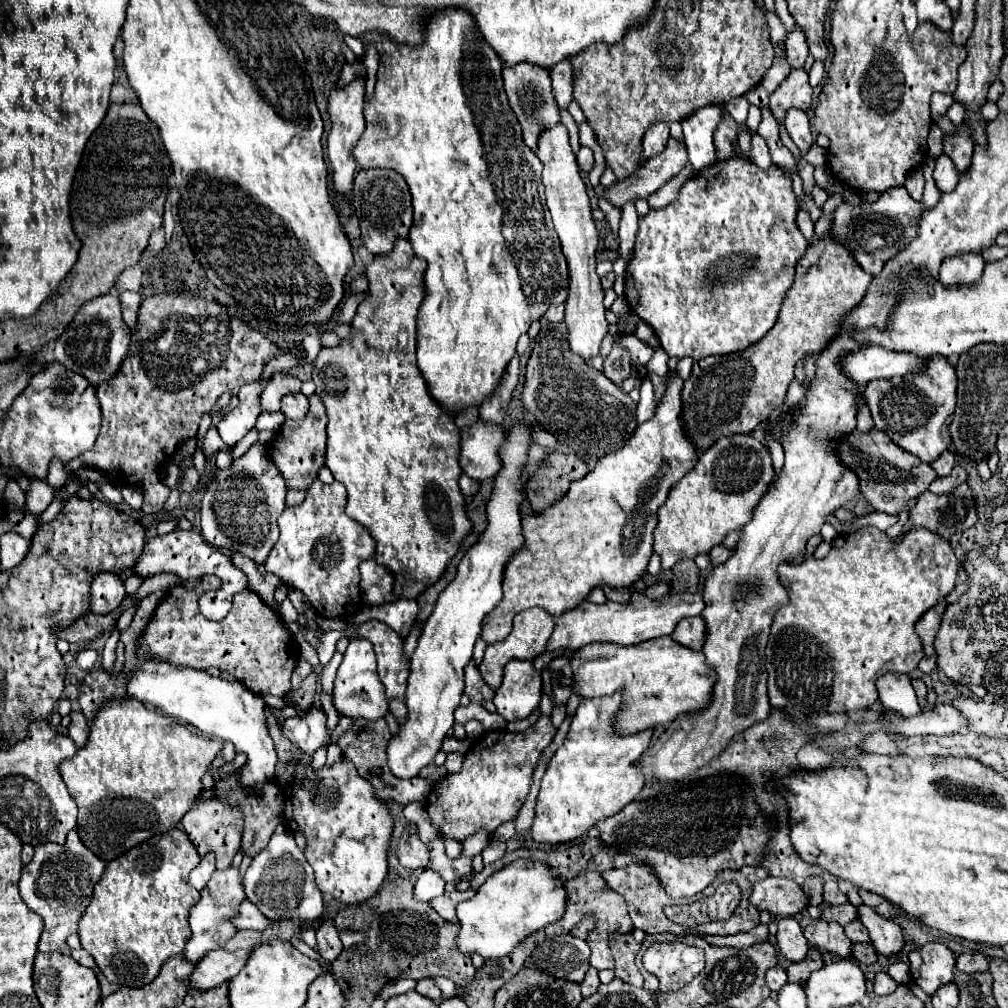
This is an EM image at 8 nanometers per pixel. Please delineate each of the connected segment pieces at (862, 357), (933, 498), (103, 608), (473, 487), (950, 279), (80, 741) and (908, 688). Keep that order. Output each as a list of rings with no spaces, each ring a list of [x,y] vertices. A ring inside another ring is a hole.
[[[880,346],[860,348],[840,358],[840,370],[844,370],[844,376],[848,376],[858,388],[864,388],[868,382],[878,378],[894,378],[908,372],[922,372],[924,364],[924,358],[916,358],[914,354],[906,352],[890,352]]]
[[[960,484],[954,492],[950,494],[944,494],[944,496],[938,496],[938,494],[932,494],[932,492],[924,492],[922,496],[918,496],[918,502],[914,508],[910,508],[908,512],[908,520],[902,528],[902,534],[892,538],[894,544],[898,544],[902,540],[902,536],[912,530],[912,528],[928,528],[930,532],[936,532],[940,538],[944,540],[950,540],[954,534],[960,534],[968,528],[972,528],[974,524],[978,522],[978,516],[976,516],[976,502],[974,502],[974,496],[972,496],[972,490],[968,488],[968,484]]]
[[[100,572],[92,580],[92,608],[90,614],[110,614],[124,598],[122,580],[112,572]]]
[[[460,476],[460,490],[462,490],[462,494],[466,496],[466,498],[470,498],[470,496],[474,496],[478,490],[480,490],[480,484],[476,484],[476,480],[472,480],[470,476]]]
[[[966,252],[964,256],[950,256],[940,268],[940,282],[944,286],[974,284],[984,270],[984,258]]]
[[[70,712],[70,726],[68,726],[68,736],[76,742],[78,748],[82,748],[88,740],[88,732],[90,732],[90,726],[84,718],[82,712]]]
[[[888,672],[876,682],[876,686],[884,708],[892,712],[900,712],[902,716],[916,716],[920,712],[914,688],[906,674]]]

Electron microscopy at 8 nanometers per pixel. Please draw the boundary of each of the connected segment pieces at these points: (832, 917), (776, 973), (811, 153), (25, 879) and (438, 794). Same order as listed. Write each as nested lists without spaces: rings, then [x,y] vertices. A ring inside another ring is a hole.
[[[842,904],[842,906],[828,906],[822,912],[822,918],[826,922],[838,922],[840,926],[846,926],[848,922],[856,920],[856,906],[852,904]]]
[[[782,966],[770,968],[770,970],[766,972],[766,984],[770,986],[770,990],[778,992],[786,982],[788,982],[788,976],[786,976],[786,970],[784,970]]]
[[[814,144],[814,146],[808,150],[808,154],[804,156],[804,160],[810,162],[812,166],[824,166],[824,164],[826,164],[826,150]]]
[[[76,830],[68,834],[64,844],[48,842],[34,848],[32,862],[22,870],[20,896],[34,912],[38,912],[44,918],[44,932],[38,942],[40,952],[70,954],[70,948],[66,946],[66,938],[70,934],[76,934],[78,920],[84,914],[92,898],[92,890],[100,880],[102,872],[104,872],[104,862],[98,856],[94,856],[88,848],[84,848]]]
[[[540,716],[538,722],[526,732],[512,734],[508,730],[492,730],[482,734],[476,744],[466,752],[464,766],[456,774],[446,774],[432,786],[428,796],[428,816],[436,828],[436,838],[428,842],[430,848],[430,870],[440,872],[446,882],[458,882],[460,876],[472,872],[472,858],[460,854],[458,858],[448,858],[444,842],[456,840],[464,842],[474,836],[478,830],[486,830],[490,836],[496,828],[514,818],[524,804],[524,798],[530,790],[530,778],[542,750],[552,742],[556,728],[548,716]]]

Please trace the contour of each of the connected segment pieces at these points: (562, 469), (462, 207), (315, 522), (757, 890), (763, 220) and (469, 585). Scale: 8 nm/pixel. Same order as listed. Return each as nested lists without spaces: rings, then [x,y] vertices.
[[[562,452],[548,454],[526,486],[532,510],[542,512],[548,504],[564,496],[572,480],[584,478],[586,472],[588,472],[586,462],[576,454],[562,454]]]
[[[448,8],[426,24],[426,38],[424,44],[418,48],[410,48],[398,42],[388,40],[384,34],[376,32],[366,32],[360,36],[364,44],[374,44],[380,54],[380,66],[378,66],[378,76],[376,76],[376,92],[370,102],[364,106],[364,116],[366,116],[366,130],[360,136],[360,140],[354,146],[354,158],[362,168],[392,168],[404,176],[404,180],[410,186],[412,194],[412,206],[414,206],[414,224],[410,228],[410,242],[422,260],[426,260],[428,268],[424,272],[424,288],[426,296],[420,306],[418,314],[418,368],[422,370],[432,396],[448,410],[456,412],[466,406],[480,406],[482,400],[492,392],[508,364],[508,360],[514,356],[516,342],[520,334],[528,332],[530,320],[540,318],[550,306],[562,304],[568,296],[568,268],[566,268],[566,258],[560,250],[560,240],[558,234],[552,226],[552,218],[544,200],[544,184],[540,178],[540,160],[538,156],[524,144],[522,140],[522,128],[518,124],[518,118],[514,116],[504,84],[502,84],[502,62],[496,56],[496,52],[486,44],[486,40],[480,36],[480,30],[476,28],[472,16],[464,10],[454,10]]]
[[[316,480],[308,490],[302,504],[286,508],[278,520],[280,538],[274,544],[266,570],[276,574],[284,584],[300,590],[312,608],[326,618],[346,618],[358,610],[360,574],[358,564],[374,556],[372,534],[356,520],[344,514],[346,488],[340,482],[322,484]]]
[[[768,876],[752,886],[750,904],[760,912],[770,912],[772,916],[794,916],[808,906],[808,898],[802,888],[790,878]]]
[[[732,156],[728,160],[716,160],[716,164],[704,168],[704,172],[696,172],[696,176],[692,176],[692,180],[688,180],[684,188],[680,188],[678,198],[672,204],[668,204],[666,208],[658,208],[658,210],[652,208],[644,218],[638,220],[636,244],[634,244],[634,252],[626,268],[624,294],[626,294],[626,302],[632,308],[632,312],[654,328],[668,356],[678,356],[678,358],[692,356],[694,360],[700,360],[710,354],[732,354],[732,352],[750,348],[774,326],[784,294],[792,286],[794,266],[808,248],[808,240],[802,236],[802,232],[796,226],[796,212],[798,212],[798,200],[792,192],[790,176],[786,176],[776,164],[772,164],[768,170],[762,170],[750,158]]]
[[[528,422],[514,424],[508,432],[508,442],[500,450],[502,470],[496,478],[492,498],[486,506],[488,528],[480,534],[478,542],[468,548],[458,564],[456,578],[440,594],[432,616],[426,620],[418,648],[410,658],[410,676],[406,688],[408,716],[400,724],[398,732],[390,738],[386,754],[388,768],[400,780],[418,778],[420,770],[432,764],[434,756],[442,748],[442,740],[454,724],[454,710],[460,704],[464,690],[464,666],[472,660],[472,648],[480,636],[482,618],[496,608],[502,596],[502,572],[510,556],[522,546],[520,528],[520,504],[524,500],[522,472],[528,462],[530,432]]]

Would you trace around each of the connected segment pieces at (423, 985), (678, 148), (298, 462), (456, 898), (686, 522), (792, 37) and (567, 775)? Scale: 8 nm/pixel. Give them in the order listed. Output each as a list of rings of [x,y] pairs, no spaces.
[[[430,978],[420,980],[420,982],[418,982],[418,986],[416,986],[416,990],[418,990],[420,994],[428,996],[430,1000],[434,1000],[436,1004],[440,1004],[440,1000],[442,1000],[442,992],[436,988],[436,984],[434,984]]]
[[[670,136],[662,154],[648,158],[642,168],[632,172],[632,176],[606,188],[604,190],[606,198],[616,208],[622,208],[630,198],[650,196],[652,192],[662,188],[668,180],[672,180],[672,176],[676,176],[676,172],[680,172],[684,168],[684,164],[680,164],[680,158],[686,158],[686,146],[680,140]]]
[[[314,394],[308,397],[310,410],[304,420],[286,420],[280,428],[280,436],[268,442],[268,460],[280,470],[288,490],[306,490],[324,466],[326,454],[326,412],[320,398]]]
[[[468,890],[468,892],[448,892],[448,894],[438,896],[436,900],[430,900],[430,904],[432,904],[432,910],[436,910],[446,922],[456,924],[458,922],[458,918],[456,918],[456,906],[458,906],[458,902],[468,900],[472,896],[474,896],[472,890]]]
[[[754,436],[720,438],[710,446],[696,466],[672,486],[666,502],[658,510],[654,552],[662,558],[662,570],[668,572],[682,558],[708,554],[714,546],[724,542],[730,530],[744,526],[748,516],[752,516],[752,508],[756,508],[756,500],[764,496],[772,476],[770,452]]]
[[[796,26],[792,32],[788,32],[786,54],[788,54],[788,64],[792,68],[802,68],[804,66],[804,60],[808,56],[808,44],[806,44],[806,36],[800,30],[800,26]]]
[[[620,694],[582,700],[572,718],[570,732],[558,752],[550,758],[536,800],[532,838],[544,844],[572,842],[588,834],[600,820],[614,816],[626,804],[638,798],[644,788],[644,776],[634,768],[634,760],[650,744],[652,730],[618,738],[612,730],[612,712],[620,706]]]

